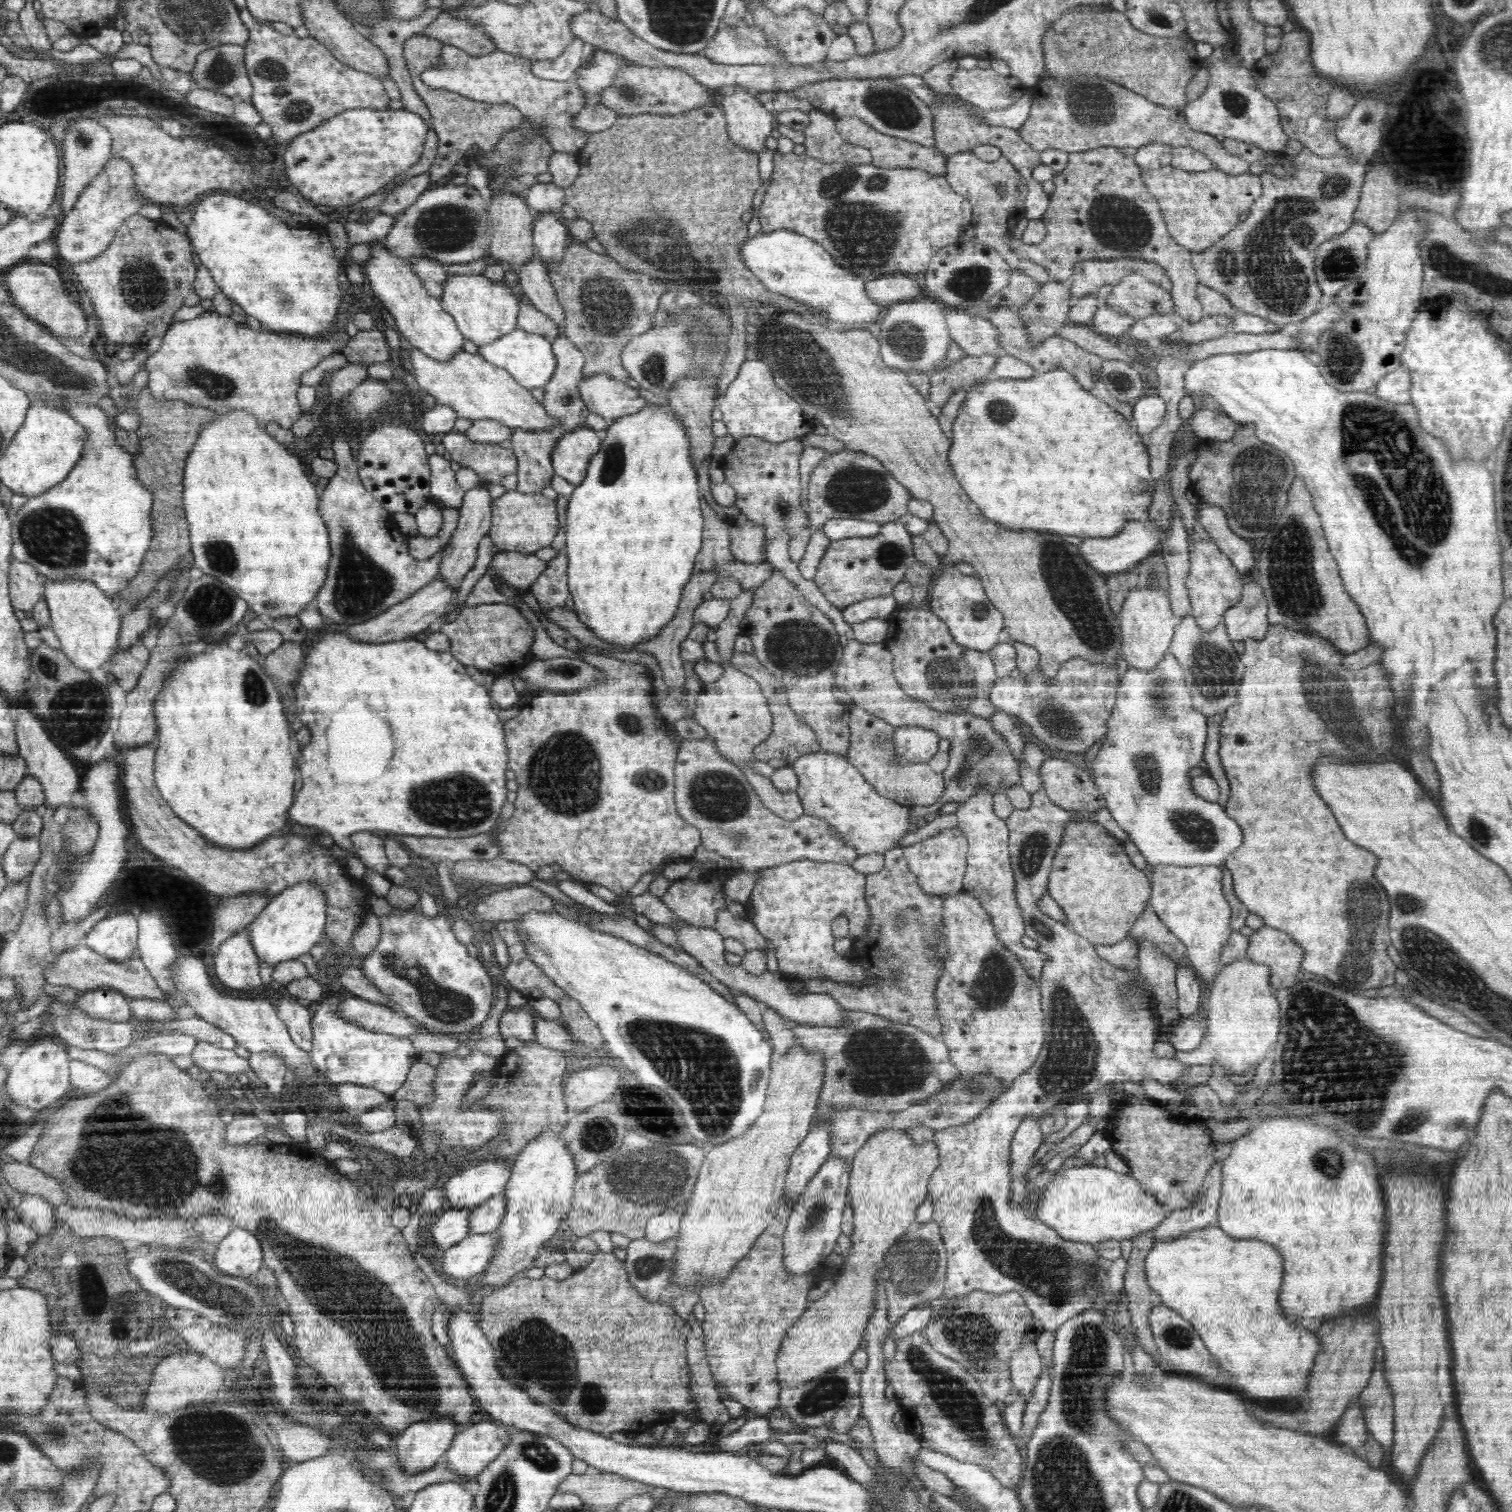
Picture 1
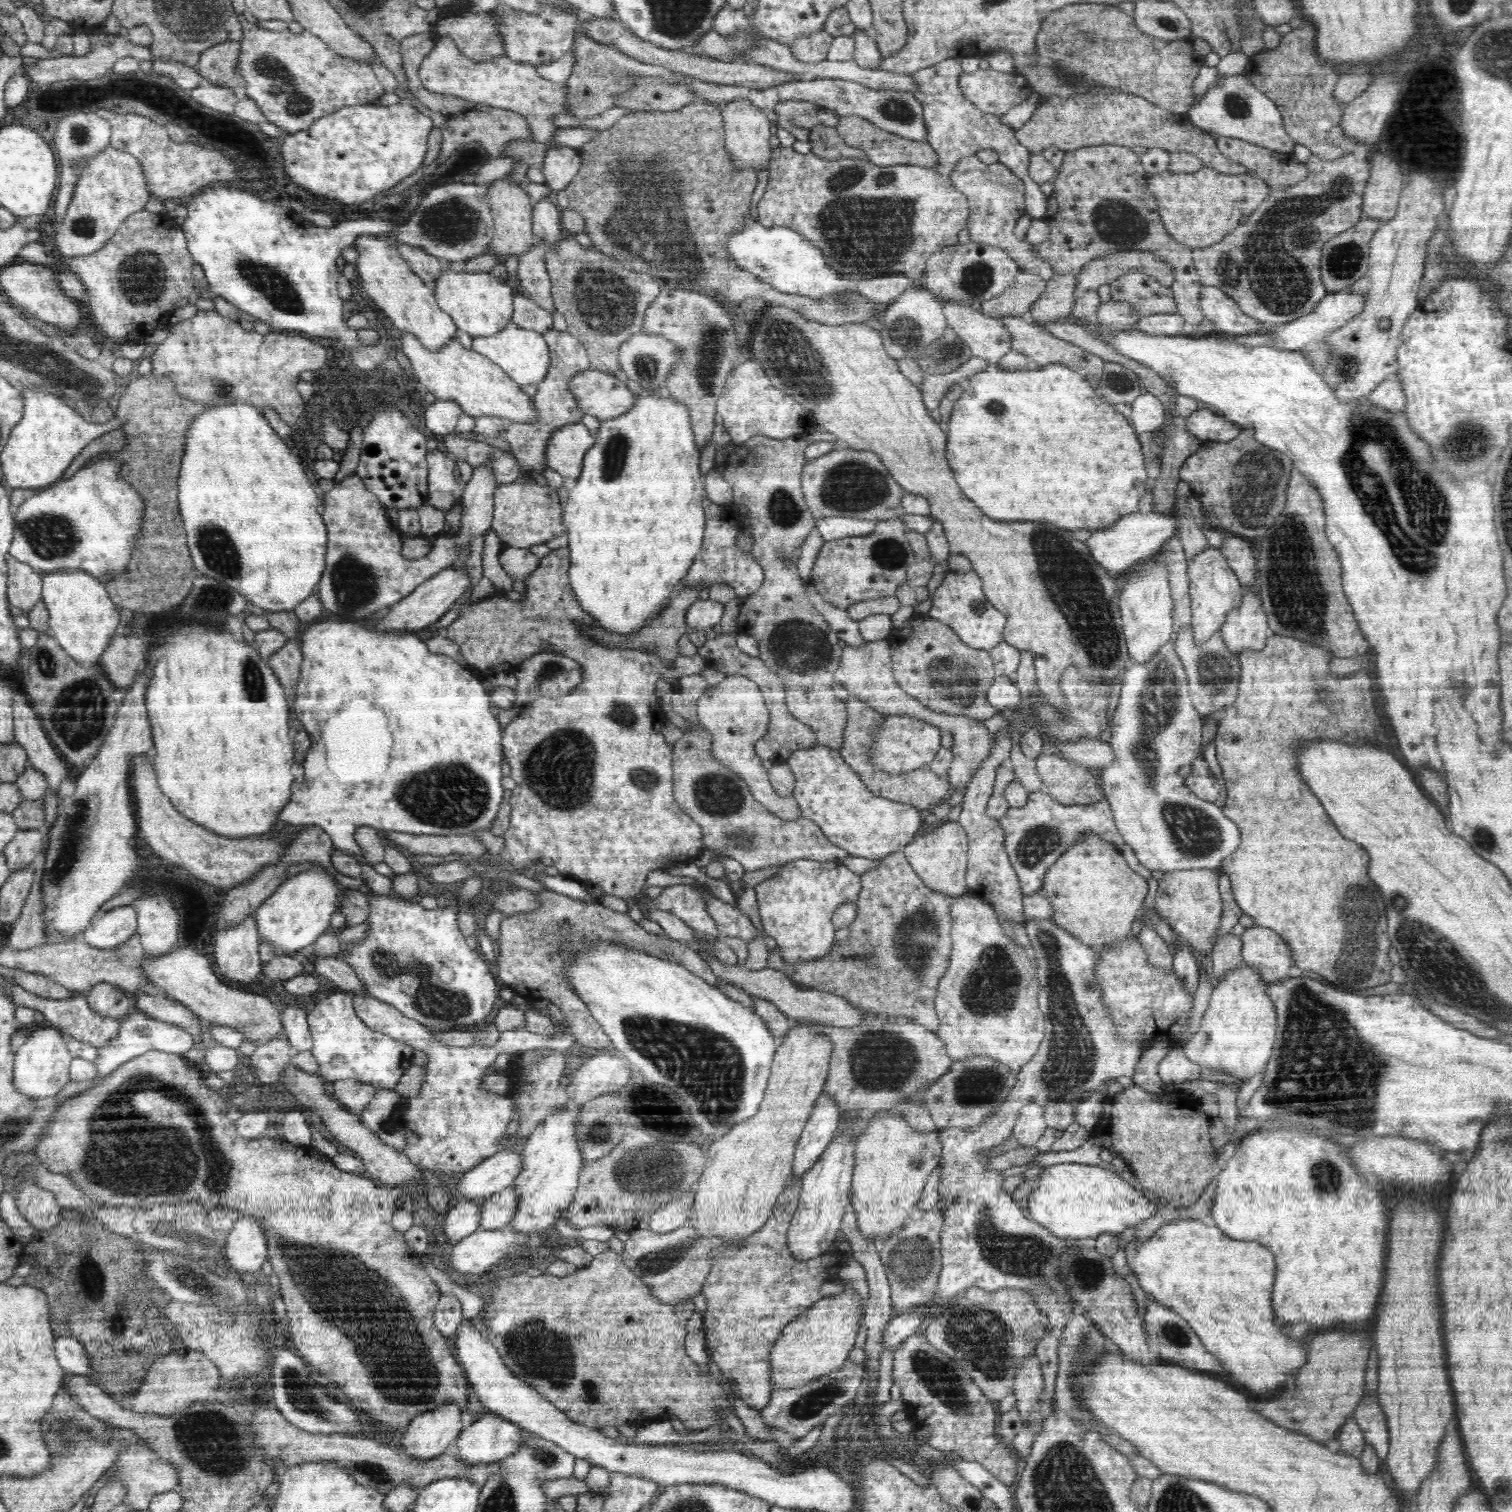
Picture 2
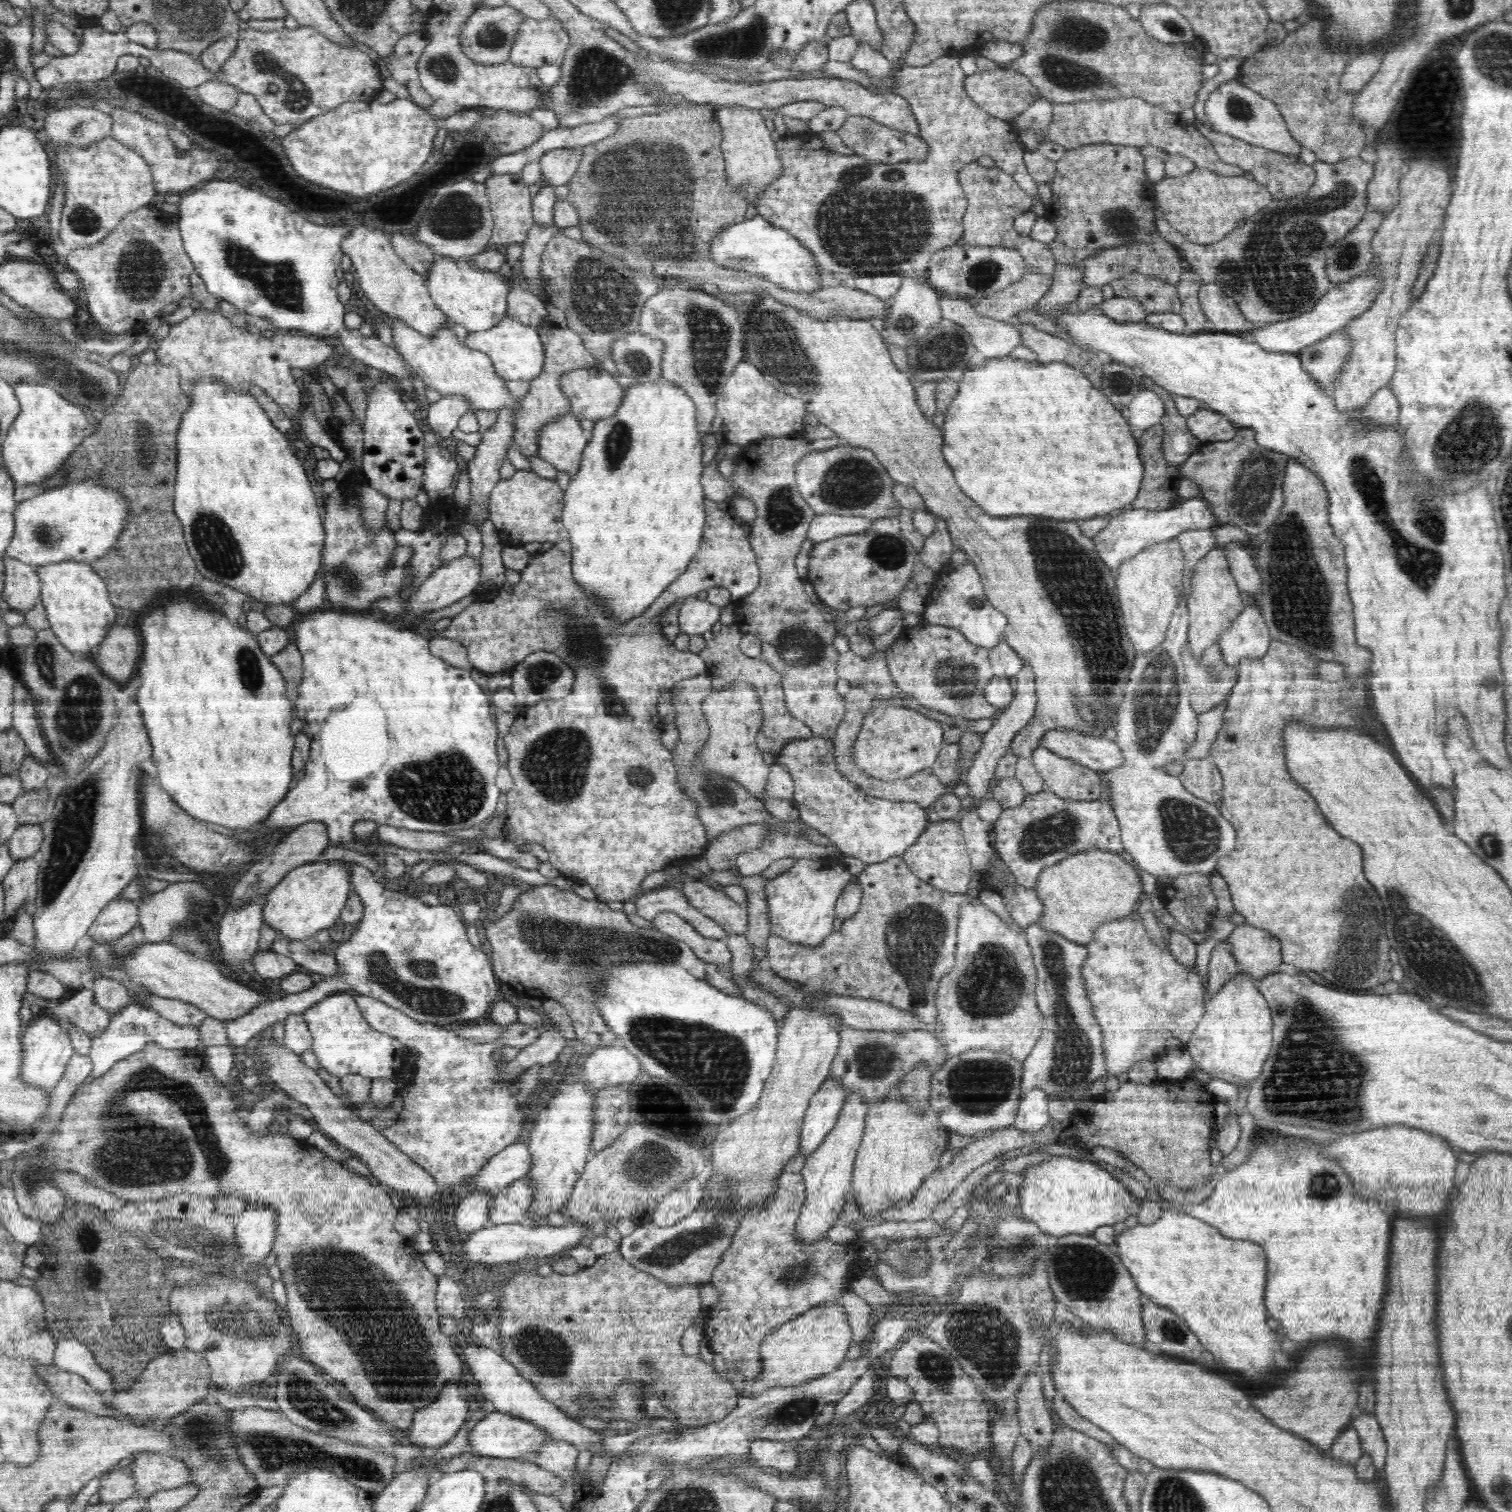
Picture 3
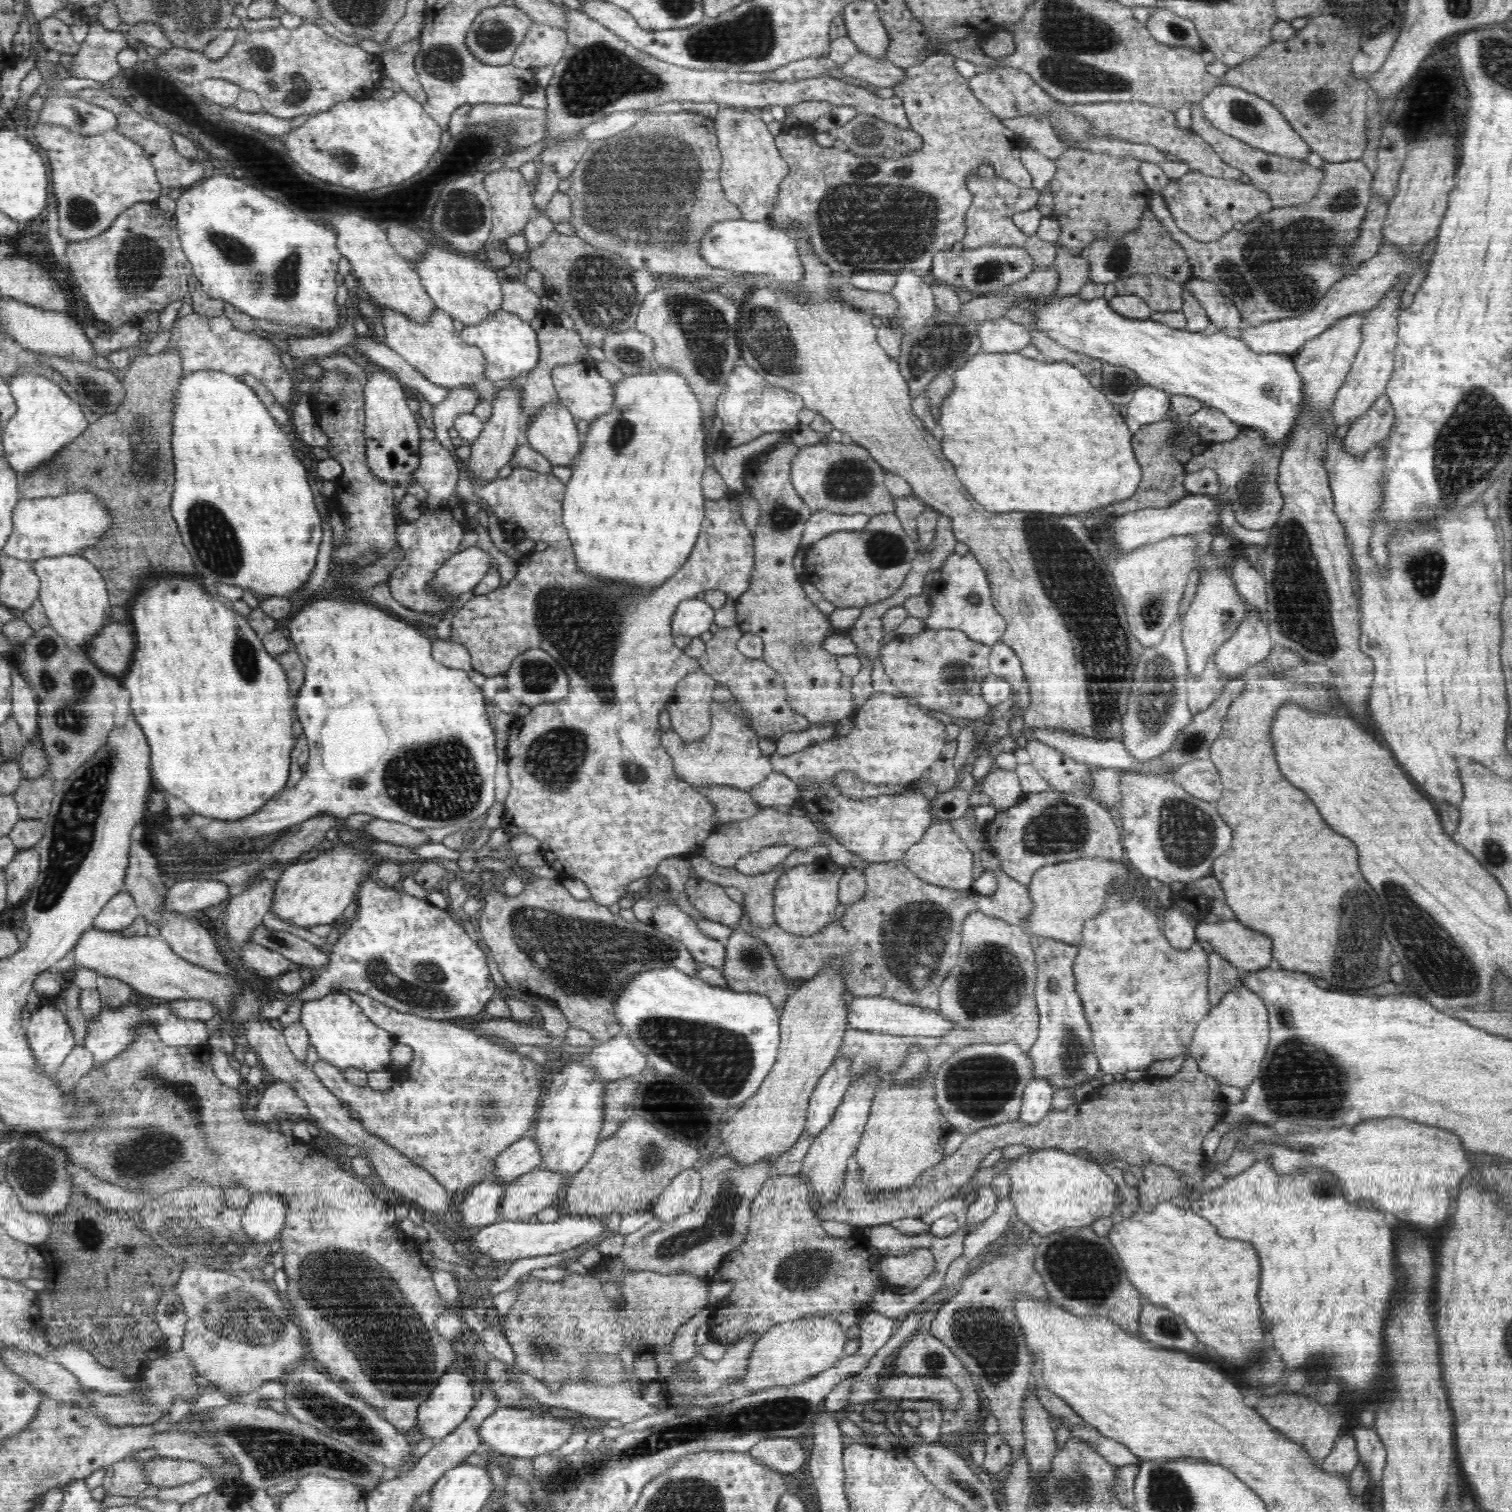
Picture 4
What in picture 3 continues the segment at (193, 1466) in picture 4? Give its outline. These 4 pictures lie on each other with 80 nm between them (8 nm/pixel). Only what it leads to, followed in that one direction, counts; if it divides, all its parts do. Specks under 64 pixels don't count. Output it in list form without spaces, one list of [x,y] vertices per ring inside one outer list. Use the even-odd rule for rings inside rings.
[[[140,1453],[132,1468],[133,1484],[140,1496],[150,1496],[162,1488],[188,1484],[188,1466],[178,1458],[159,1453]]]

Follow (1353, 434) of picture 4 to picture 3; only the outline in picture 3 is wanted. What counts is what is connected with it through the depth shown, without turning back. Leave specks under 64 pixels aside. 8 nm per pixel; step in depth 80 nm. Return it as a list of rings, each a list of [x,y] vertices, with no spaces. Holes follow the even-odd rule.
[[[1389,386],[1375,392],[1361,411],[1364,422],[1378,422],[1380,426],[1392,426],[1392,422],[1398,422],[1398,400]]]

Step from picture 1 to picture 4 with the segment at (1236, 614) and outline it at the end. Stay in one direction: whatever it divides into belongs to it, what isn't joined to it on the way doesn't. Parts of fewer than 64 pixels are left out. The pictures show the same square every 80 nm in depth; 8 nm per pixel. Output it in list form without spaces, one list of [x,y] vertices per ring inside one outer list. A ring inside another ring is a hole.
[[[1249,616],[1239,624],[1235,634],[1216,651],[1214,659],[1220,673],[1230,680],[1241,677],[1244,668],[1263,662],[1274,645],[1262,617]]]

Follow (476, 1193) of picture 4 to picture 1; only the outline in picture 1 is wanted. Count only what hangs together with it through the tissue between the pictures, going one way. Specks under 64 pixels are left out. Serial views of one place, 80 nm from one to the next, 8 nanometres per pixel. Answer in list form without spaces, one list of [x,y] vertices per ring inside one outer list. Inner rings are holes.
[[[446,1208],[438,1214],[438,1219],[433,1226],[431,1233],[433,1240],[439,1248],[446,1250],[447,1248],[454,1246],[457,1242],[464,1240],[465,1236],[470,1235],[470,1223],[468,1223],[468,1220],[470,1220],[470,1212],[471,1209],[467,1208]]]

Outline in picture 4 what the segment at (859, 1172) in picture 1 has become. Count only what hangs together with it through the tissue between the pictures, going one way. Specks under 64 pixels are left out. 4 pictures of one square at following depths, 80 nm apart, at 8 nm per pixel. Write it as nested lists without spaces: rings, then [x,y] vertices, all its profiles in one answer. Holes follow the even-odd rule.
[[[924,1073],[916,1083],[887,1083],[874,1094],[870,1116],[856,1149],[862,1183],[870,1193],[908,1188],[927,1168],[944,1158],[944,1144],[955,1131],[938,1110],[933,1074]],[[800,1318],[784,1326],[774,1326],[754,1344],[748,1358],[748,1370],[742,1380],[730,1380],[735,1398],[748,1396],[774,1386],[793,1386],[828,1370],[844,1357],[850,1332],[842,1329],[832,1318]]]

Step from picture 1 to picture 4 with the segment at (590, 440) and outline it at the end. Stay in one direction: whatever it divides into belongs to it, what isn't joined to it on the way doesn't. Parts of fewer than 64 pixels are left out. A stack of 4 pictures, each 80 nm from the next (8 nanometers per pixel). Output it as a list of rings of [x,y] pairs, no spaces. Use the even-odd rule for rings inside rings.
[[[550,404],[542,411],[541,416],[535,419],[528,429],[523,428],[523,435],[525,435],[527,443],[537,453],[543,454],[552,465],[572,466],[582,446],[576,427],[576,419],[562,404]]]

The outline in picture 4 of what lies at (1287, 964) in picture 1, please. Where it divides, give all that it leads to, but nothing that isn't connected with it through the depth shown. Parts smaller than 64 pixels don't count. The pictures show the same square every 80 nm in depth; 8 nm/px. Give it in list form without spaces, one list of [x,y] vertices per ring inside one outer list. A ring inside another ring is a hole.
[[[1237,919],[1223,920],[1214,923],[1198,924],[1195,930],[1198,941],[1208,942],[1213,952],[1225,958],[1241,973],[1260,973],[1270,964],[1274,952],[1274,942],[1264,933],[1248,928]]]

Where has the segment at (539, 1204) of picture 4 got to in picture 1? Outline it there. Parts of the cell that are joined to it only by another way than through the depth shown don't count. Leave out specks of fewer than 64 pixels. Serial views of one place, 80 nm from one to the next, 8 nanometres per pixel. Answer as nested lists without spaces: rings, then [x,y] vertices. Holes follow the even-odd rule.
[[[504,1192],[487,1198],[470,1212],[470,1234],[493,1233],[505,1214]]]

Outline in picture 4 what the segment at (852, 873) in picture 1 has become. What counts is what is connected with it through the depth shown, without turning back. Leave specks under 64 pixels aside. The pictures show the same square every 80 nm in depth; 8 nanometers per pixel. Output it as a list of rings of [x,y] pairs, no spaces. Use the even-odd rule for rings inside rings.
[[[817,859],[812,864],[802,864],[787,870],[773,887],[773,916],[777,928],[796,937],[816,936],[834,921],[834,910],[839,905],[839,882],[846,868],[829,859]]]

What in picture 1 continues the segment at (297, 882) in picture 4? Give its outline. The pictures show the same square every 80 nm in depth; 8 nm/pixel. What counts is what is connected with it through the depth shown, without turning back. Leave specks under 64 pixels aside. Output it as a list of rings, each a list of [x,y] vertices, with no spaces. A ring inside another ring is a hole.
[[[301,882],[272,898],[248,926],[252,949],[256,951],[258,962],[266,961],[274,966],[284,961],[294,961],[308,953],[312,946],[322,940],[322,932],[328,920],[325,912],[325,894],[321,894],[320,888],[314,884]]]

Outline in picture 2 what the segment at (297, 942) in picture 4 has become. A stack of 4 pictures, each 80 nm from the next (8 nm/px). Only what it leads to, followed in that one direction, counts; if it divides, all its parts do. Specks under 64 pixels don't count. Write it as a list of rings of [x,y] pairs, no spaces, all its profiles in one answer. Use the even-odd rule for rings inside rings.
[[[302,951],[294,952],[290,956],[302,960],[309,968],[309,971],[316,971],[318,975],[322,975],[343,991],[352,992],[354,995],[369,996],[370,994],[370,990],[367,990],[367,987],[360,983],[360,978],[356,975],[356,971],[340,957],[313,957],[309,961],[302,955]]]

